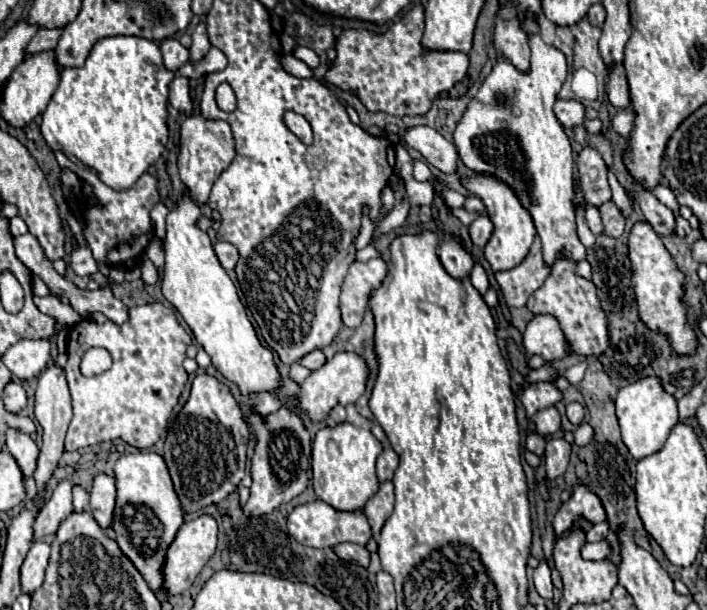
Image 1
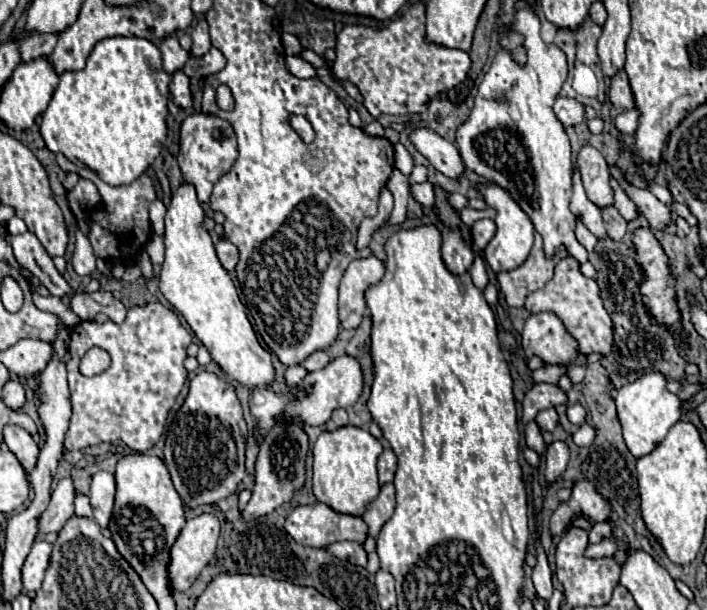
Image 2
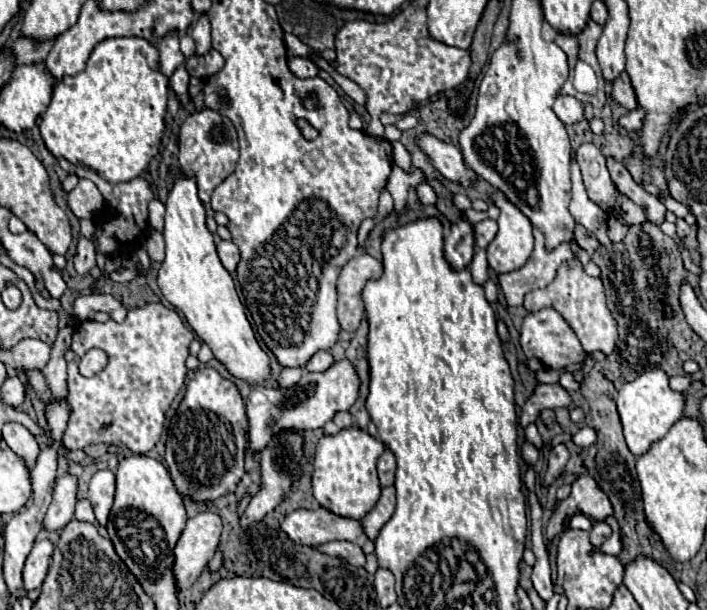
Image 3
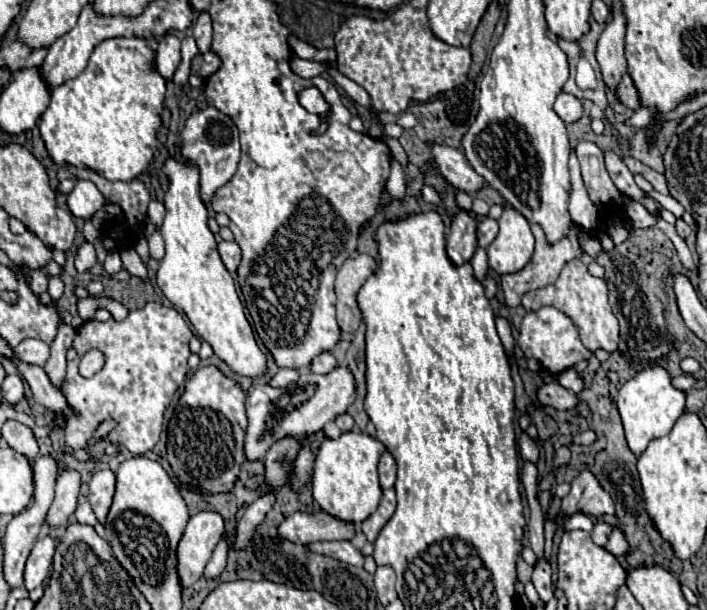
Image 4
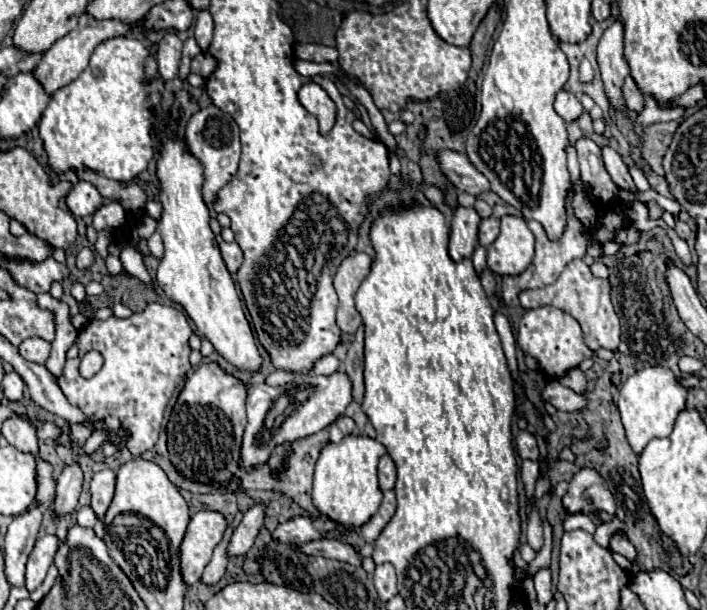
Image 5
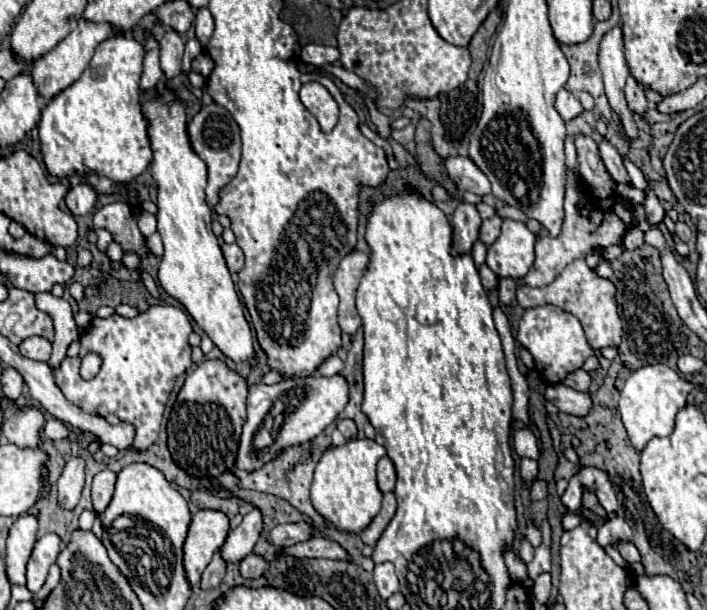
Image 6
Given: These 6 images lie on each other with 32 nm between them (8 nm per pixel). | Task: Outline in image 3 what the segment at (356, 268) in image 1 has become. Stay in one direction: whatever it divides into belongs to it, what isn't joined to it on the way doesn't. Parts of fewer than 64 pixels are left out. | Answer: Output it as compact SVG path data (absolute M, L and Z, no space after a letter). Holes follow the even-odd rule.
M360 254L346 262L338 276L338 322L346 332L354 332L360 326L364 308L360 302L360 290L370 278L380 276L380 262L370 254Z

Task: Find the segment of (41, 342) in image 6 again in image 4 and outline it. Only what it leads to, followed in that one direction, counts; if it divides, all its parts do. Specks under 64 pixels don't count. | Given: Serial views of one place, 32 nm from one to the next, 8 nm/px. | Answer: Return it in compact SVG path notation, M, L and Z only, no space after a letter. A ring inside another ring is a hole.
M28 338L24 342L20 342L16 348L14 348L16 356L28 364L38 364L38 366L44 366L44 362L48 360L48 354L50 354L50 344L46 344L44 340L40 338Z

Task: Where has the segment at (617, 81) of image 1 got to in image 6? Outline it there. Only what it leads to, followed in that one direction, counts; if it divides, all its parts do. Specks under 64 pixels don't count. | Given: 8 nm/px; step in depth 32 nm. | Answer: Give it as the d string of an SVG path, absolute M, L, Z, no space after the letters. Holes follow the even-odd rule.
M632 76L626 80L624 92L626 92L626 102L628 102L628 106L630 106L632 112L644 114L648 110L648 100L644 96L644 90L640 88L640 84Z

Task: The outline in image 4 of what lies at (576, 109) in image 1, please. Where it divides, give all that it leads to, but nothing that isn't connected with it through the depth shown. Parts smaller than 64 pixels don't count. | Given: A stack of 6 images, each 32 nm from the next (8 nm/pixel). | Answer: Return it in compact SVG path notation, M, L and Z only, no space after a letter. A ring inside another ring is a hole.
M560 92L556 96L556 102L554 102L554 112L566 122L576 122L580 116L582 116L582 102L572 96L572 94L566 94L566 92Z

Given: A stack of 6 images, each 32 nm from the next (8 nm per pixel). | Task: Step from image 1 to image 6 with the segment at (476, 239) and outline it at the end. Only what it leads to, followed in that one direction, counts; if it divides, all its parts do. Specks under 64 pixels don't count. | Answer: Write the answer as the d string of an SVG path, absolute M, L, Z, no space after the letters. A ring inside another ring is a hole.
M494 216L494 218L488 218L482 222L482 228L480 228L480 240L490 246L498 236L500 236L500 226L502 226L504 218L502 216Z

